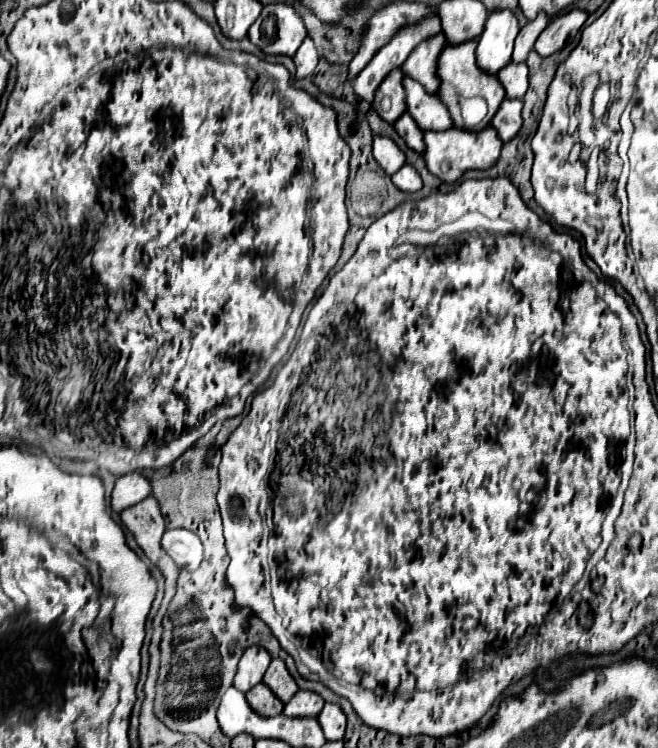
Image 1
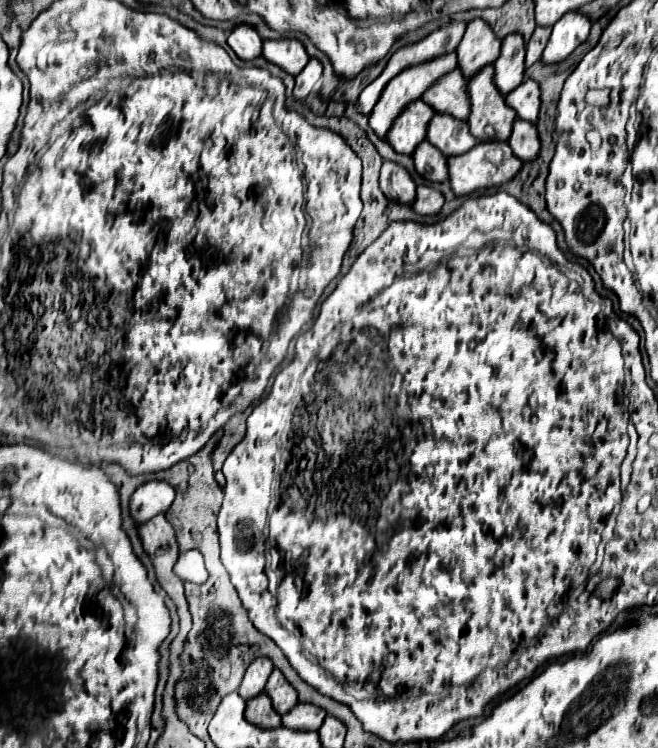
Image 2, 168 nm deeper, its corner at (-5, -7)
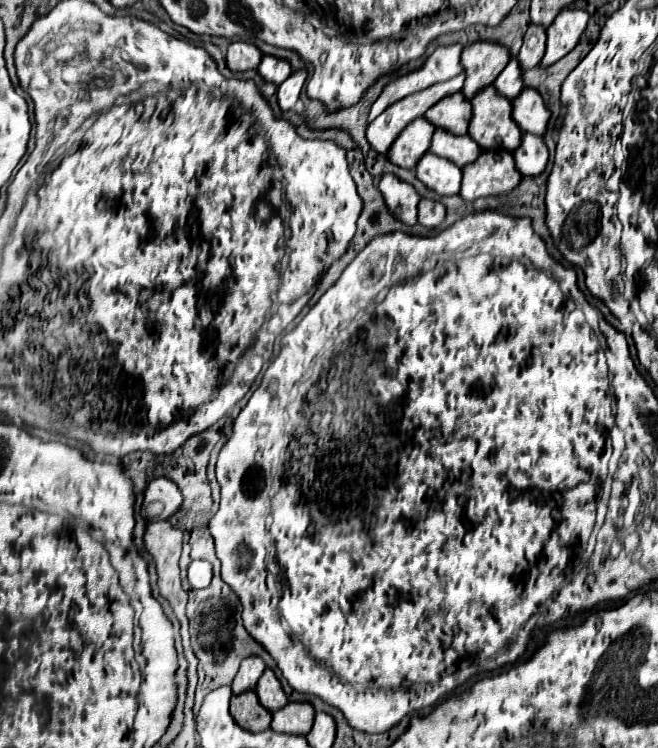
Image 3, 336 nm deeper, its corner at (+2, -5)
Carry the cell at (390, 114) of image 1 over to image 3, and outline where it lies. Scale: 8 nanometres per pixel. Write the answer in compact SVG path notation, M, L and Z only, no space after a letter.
M425 117L415 119L391 145L389 159L403 169L415 169L423 153L427 153L431 147L433 131L435 127Z

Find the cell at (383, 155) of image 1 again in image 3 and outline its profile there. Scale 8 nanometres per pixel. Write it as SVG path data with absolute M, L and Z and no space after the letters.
M385 175L379 183L379 191L385 197L385 203L395 219L405 225L417 223L417 205L421 201L413 185L399 181L395 175Z

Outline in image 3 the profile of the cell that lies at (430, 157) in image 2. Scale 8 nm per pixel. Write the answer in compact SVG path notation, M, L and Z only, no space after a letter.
M427 153L419 165L417 165L417 177L435 193L439 195L459 195L461 189L461 169L443 159L443 157L435 157L433 153Z

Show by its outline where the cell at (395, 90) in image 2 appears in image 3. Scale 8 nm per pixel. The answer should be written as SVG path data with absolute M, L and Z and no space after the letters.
M465 75L453 77L453 81L431 85L429 89L423 89L419 93L413 93L395 105L391 105L387 111L383 111L375 121L367 127L367 141L375 151L381 155L387 155L387 149L393 145L395 137L415 119L423 117L423 113L435 105L435 101L441 101L443 97L449 97L451 93L459 93L463 87Z

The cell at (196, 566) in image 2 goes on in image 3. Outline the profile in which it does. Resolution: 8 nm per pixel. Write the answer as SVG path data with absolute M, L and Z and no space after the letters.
M193 561L189 565L189 571L187 571L187 579L189 579L189 585L193 589L203 589L211 583L213 579L213 567L209 561Z

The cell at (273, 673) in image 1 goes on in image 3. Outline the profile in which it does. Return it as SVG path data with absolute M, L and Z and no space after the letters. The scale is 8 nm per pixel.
M265 669L265 673L261 675L255 691L257 691L257 697L259 697L261 705L267 707L271 713L287 705L287 697L281 689L281 683L271 669Z

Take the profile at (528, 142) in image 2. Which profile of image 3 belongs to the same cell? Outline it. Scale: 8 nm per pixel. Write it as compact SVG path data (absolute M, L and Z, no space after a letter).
M525 133L519 149L513 153L515 157L515 167L523 177L537 177L545 171L549 153L543 137Z

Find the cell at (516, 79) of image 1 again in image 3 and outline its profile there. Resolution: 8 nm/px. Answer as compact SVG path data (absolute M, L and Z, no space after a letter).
M523 89L517 99L513 99L513 119L521 127L523 133L545 135L551 111L545 107L543 99L535 89Z

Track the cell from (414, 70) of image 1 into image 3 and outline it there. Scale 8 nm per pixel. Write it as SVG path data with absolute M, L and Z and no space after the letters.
M455 93L435 103L425 113L425 119L447 133L467 135L467 127L471 121L471 103L461 93Z

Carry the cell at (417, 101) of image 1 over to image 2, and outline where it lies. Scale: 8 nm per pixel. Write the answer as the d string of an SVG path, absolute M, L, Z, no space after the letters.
M434 113L434 119L430 119L426 129L426 139L438 147L446 157L460 155L470 151L478 141L470 135L468 123L454 119L450 115Z

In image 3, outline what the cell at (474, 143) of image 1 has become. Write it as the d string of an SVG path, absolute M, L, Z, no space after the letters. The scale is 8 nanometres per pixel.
M499 149L499 153L485 151L485 153L479 155L479 159L475 163L463 167L463 185L461 185L461 193L459 195L465 201L475 201L479 197L489 197L489 195L507 195L507 193L511 193L519 185L519 181L521 181L521 173L515 169L515 161L513 161L513 155L511 153L507 153L503 149Z

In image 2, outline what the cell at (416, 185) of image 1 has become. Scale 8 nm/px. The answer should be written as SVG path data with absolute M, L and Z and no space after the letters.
M428 185L416 187L416 199L412 203L412 209L420 215L436 215L440 207L444 205L444 195Z

